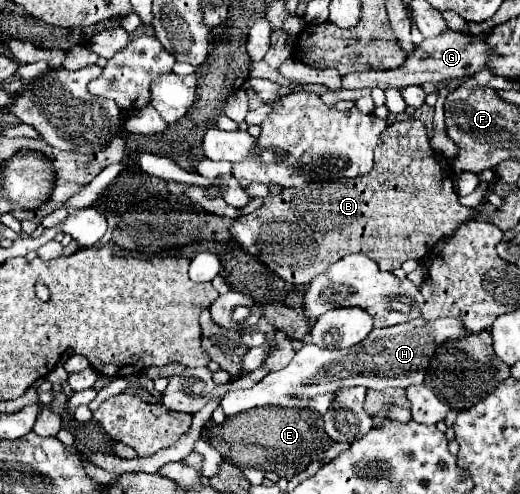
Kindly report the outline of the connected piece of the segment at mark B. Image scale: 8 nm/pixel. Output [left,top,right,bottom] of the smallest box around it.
[229,120,475,284]

